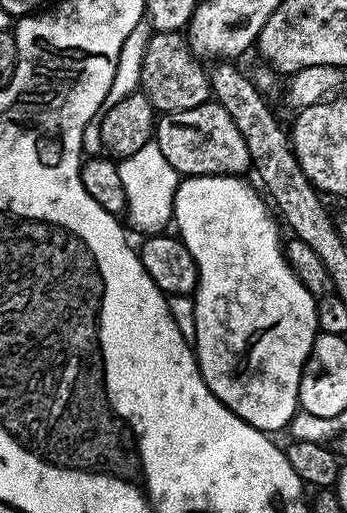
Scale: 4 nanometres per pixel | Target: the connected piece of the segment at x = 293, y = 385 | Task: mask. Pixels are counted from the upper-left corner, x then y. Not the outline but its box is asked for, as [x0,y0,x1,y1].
[173,174,319,432]

